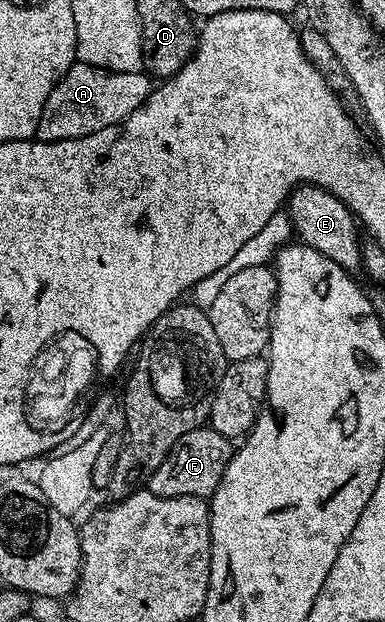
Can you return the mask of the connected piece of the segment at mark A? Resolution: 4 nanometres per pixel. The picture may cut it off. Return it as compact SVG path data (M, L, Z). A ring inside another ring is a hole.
M75 64L58 80L51 96L47 96L43 116L39 116L36 137L43 142L58 142L87 136L91 132L99 132L99 128L119 124L145 103L150 89L148 73L111 72L98 66Z

